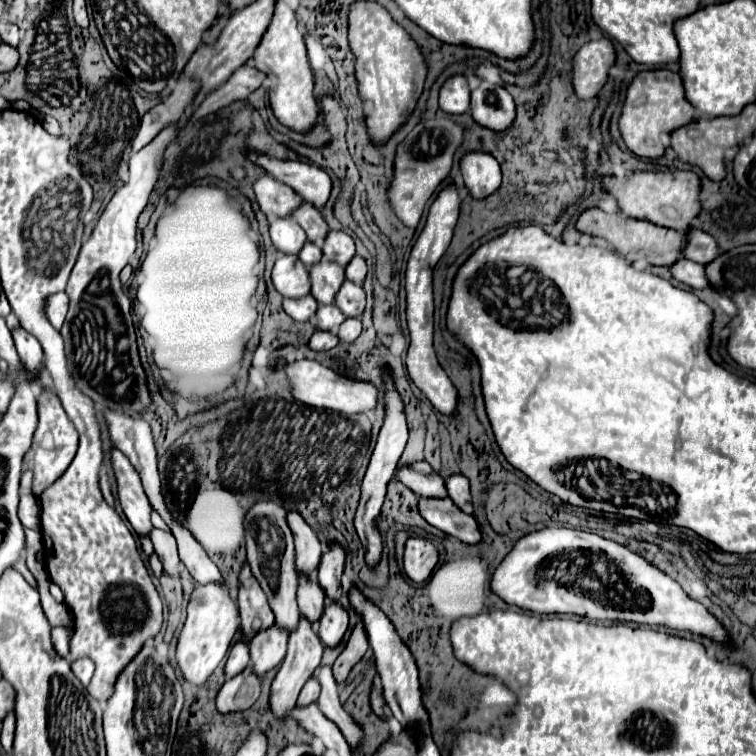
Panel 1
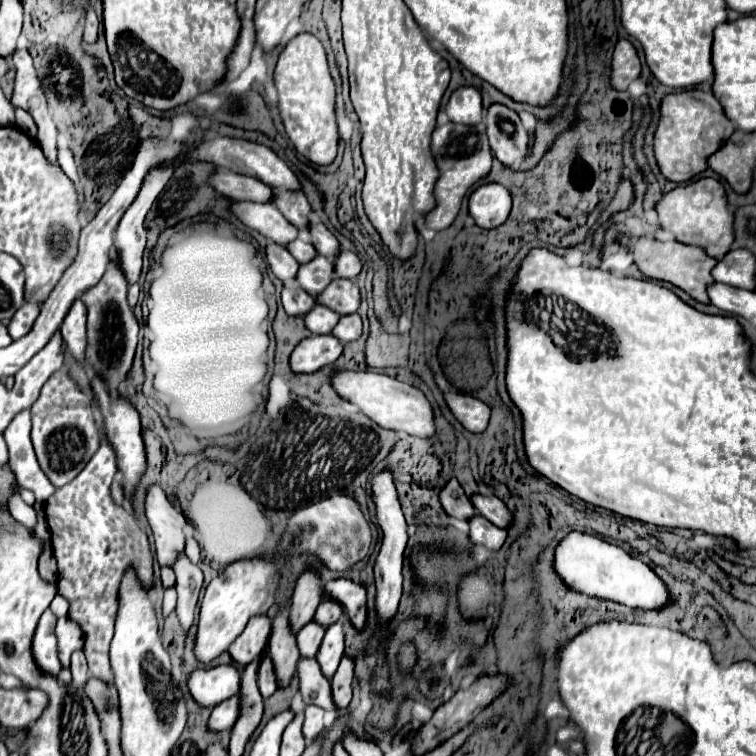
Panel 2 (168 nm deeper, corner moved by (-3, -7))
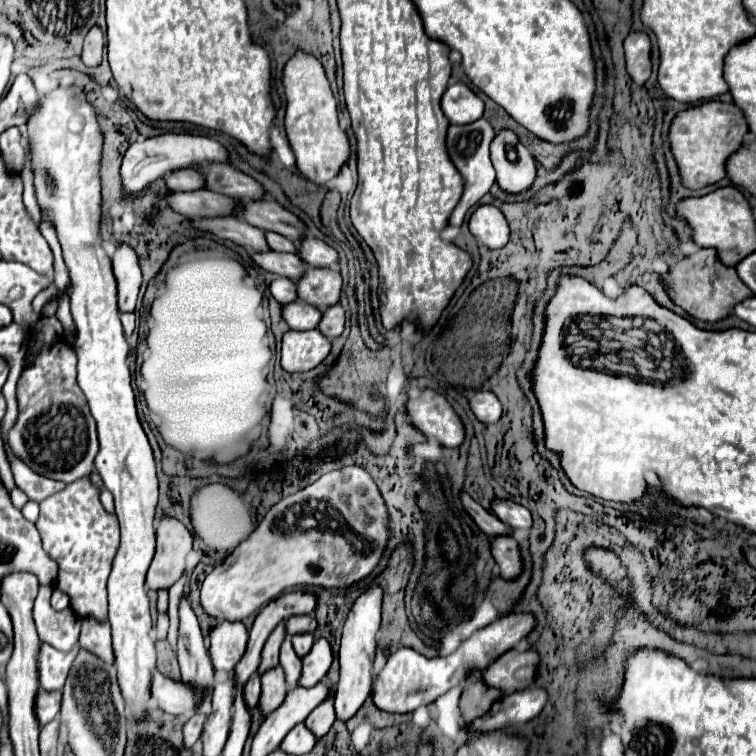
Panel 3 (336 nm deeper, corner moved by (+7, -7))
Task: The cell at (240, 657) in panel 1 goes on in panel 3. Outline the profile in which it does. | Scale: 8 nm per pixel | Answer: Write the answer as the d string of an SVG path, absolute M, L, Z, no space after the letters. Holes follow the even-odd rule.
M158 670L152 672L152 688L150 688L150 698L156 702L156 706L162 710L162 712L168 712L168 714L194 714L196 712L196 702L202 702L202 700L196 700L200 698L196 690L192 690L192 686L184 684L184 682L174 682L170 680L168 676L160 674Z

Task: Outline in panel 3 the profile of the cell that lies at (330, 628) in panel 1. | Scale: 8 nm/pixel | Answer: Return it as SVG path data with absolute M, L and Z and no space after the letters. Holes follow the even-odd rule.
M318 638L312 646L312 650L302 658L302 674L300 674L300 684L304 688L310 688L314 684L318 684L332 662L332 650L330 644L324 638Z

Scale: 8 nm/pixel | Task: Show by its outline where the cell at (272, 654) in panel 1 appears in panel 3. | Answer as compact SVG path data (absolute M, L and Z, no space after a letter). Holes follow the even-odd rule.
M252 674L248 684L244 684L244 700L248 708L254 708L258 704L258 698L260 698L260 676Z

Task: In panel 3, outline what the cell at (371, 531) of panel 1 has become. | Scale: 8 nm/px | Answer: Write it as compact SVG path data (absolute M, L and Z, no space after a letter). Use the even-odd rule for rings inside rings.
M374 586L360 594L360 598L356 600L356 604L348 614L344 634L342 634L342 646L340 646L340 680L334 692L334 710L338 720L342 722L348 722L364 704L364 700L370 696L372 690L370 670L374 662L376 634L380 628L380 612L382 612L382 588Z

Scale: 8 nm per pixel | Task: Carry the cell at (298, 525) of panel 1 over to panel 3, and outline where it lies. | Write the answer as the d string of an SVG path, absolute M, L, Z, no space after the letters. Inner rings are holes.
M278 624L278 626L274 628L274 632L270 634L264 650L262 650L262 660L260 660L260 668L258 668L258 674L260 674L260 676L262 676L266 670L278 666L278 650L280 650L280 644L282 644L284 638L286 638L284 624Z

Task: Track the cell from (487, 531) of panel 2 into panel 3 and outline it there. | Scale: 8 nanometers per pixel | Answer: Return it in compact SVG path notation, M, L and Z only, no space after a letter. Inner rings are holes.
M498 536L492 540L492 556L500 566L500 574L508 580L516 580L522 574L520 546L512 536Z

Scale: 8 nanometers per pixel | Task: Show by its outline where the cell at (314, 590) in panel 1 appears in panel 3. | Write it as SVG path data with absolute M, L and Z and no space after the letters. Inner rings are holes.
M296 634L296 636L292 636L292 646L294 646L294 650L296 650L296 654L300 658L310 652L312 644L314 644L314 636L312 634Z

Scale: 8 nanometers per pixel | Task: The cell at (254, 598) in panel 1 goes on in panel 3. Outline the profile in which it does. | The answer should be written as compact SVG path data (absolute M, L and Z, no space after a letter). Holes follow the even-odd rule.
M220 622L208 632L208 654L216 670L232 672L246 652L248 630L242 622Z

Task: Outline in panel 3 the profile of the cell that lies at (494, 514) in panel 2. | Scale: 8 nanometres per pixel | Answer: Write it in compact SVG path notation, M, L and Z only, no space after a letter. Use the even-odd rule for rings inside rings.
M494 500L492 512L512 530L530 530L530 526L532 526L530 510L512 500Z

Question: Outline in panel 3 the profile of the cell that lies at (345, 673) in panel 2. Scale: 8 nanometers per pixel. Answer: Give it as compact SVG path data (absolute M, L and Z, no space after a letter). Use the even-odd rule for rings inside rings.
M334 694L328 696L314 712L312 716L306 718L304 726L316 736L316 738L322 738L324 734L328 734L328 730L332 728L336 720L336 714L334 714Z

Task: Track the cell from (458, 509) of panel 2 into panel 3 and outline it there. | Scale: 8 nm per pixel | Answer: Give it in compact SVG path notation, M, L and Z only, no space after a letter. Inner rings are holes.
M462 494L462 504L466 508L466 512L474 518L474 522L478 524L478 528L490 536L490 538L496 538L496 536L502 536L502 534L512 534L512 528L508 528L504 522L500 522L492 512L488 512L486 508L482 508L474 498L470 498L468 494Z

